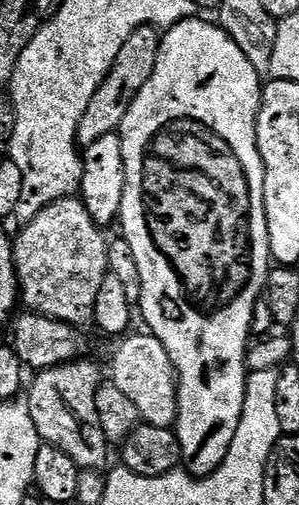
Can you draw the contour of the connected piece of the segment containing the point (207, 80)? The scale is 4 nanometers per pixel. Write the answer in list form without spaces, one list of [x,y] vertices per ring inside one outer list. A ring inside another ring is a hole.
[[[195,17],[185,19],[169,28],[162,35],[160,53],[156,57],[156,69],[152,69],[152,77],[144,84],[144,89],[136,93],[136,101],[132,101],[132,109],[128,109],[128,117],[124,117],[120,128],[122,136],[122,156],[124,157],[124,201],[120,216],[121,238],[132,245],[132,257],[136,257],[136,265],[140,269],[140,285],[142,286],[142,319],[147,323],[149,334],[154,335],[168,349],[172,357],[172,365],[178,373],[178,421],[176,434],[182,446],[182,463],[185,470],[199,477],[211,475],[228,457],[228,449],[236,437],[236,429],[240,425],[240,417],[244,413],[244,397],[246,396],[246,380],[248,368],[246,352],[252,346],[250,326],[252,325],[252,309],[263,298],[266,289],[266,278],[272,270],[270,246],[268,245],[268,221],[264,213],[264,177],[266,170],[258,152],[258,110],[262,104],[263,80],[259,78],[256,69],[240,51],[240,46],[229,36],[217,22]]]

